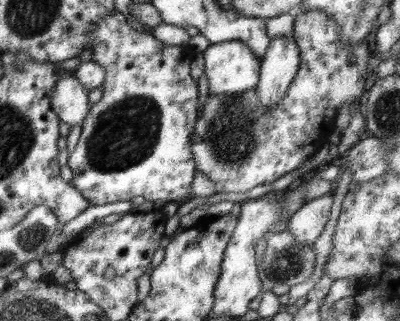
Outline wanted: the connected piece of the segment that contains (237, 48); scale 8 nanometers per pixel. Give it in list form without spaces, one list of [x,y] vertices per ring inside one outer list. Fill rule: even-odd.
[[[229,41],[227,43],[217,43],[205,49],[203,55],[205,61],[205,75],[209,79],[209,94],[240,94],[247,90],[252,90],[258,86],[260,61],[253,55],[253,51],[241,43],[241,41]]]

